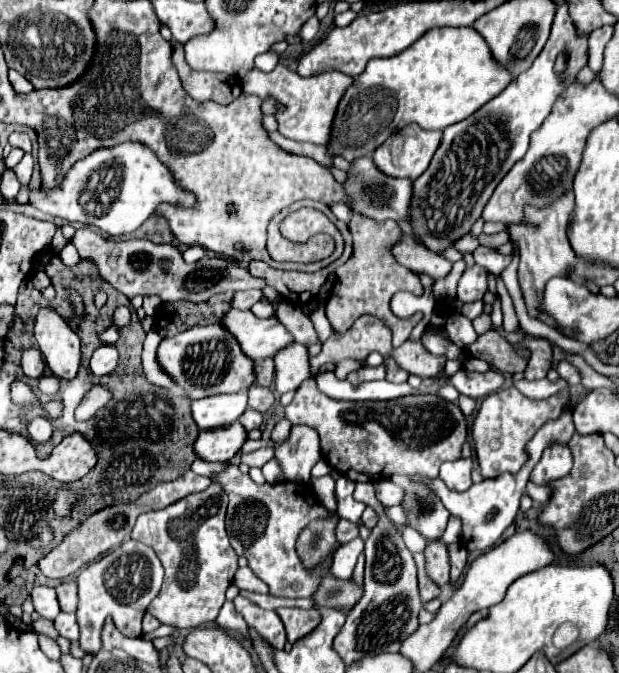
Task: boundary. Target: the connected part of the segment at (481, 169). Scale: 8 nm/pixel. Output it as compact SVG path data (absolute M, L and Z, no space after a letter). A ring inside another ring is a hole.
M562 5L554 17L550 39L532 67L520 73L518 79L514 79L498 97L478 109L478 113L442 131L438 151L434 153L426 173L414 179L414 195L410 199L408 223L426 249L442 255L446 247L452 247L454 241L470 233L498 181L526 153L532 131L536 131L550 115L556 97L578 75L586 61L588 37L576 35L568 7ZM562 51L568 51L568 69L564 75L556 75L554 61ZM562 77L566 77L566 85Z

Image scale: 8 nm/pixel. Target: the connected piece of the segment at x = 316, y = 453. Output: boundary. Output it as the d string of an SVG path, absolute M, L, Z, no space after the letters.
M293 425L286 441L282 441L282 471L288 481L310 481L310 469L320 459L320 440L315 429Z

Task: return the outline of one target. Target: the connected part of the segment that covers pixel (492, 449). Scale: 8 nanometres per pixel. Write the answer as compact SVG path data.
M506 387L488 395L478 407L472 425L472 437L484 479L498 477L504 471L516 473L526 463L526 451L524 451L526 443L548 419L556 419L562 413L568 399L570 399L568 389L560 389L556 395L542 401L524 397L516 387Z

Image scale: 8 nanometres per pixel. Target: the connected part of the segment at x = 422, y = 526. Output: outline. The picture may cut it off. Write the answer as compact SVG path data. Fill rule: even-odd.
M402 475L394 477L392 483L406 489L406 499L402 505L408 511L408 525L420 531L430 541L440 539L450 517L440 499L424 485L412 485Z

